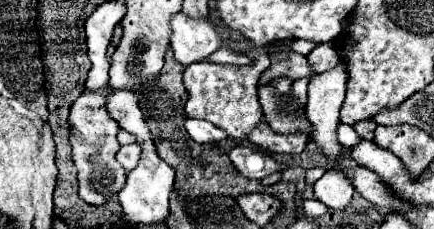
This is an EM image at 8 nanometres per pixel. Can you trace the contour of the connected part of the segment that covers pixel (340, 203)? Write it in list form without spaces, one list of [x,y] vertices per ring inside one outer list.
[[[328,170],[314,184],[314,196],[316,196],[316,200],[324,202],[328,208],[342,210],[352,202],[354,188],[350,188],[350,182],[346,178],[342,178],[342,172]]]

